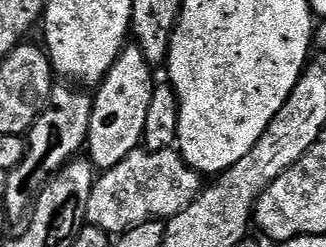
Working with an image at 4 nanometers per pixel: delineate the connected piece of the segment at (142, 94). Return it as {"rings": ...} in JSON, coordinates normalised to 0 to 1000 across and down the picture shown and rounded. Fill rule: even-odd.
{"rings":[[[414,174],[387,178],[383,198],[353,239],[340,287],[294,348],[282,381],[285,445],[279,449],[279,514],[273,518],[273,563],[267,575],[267,636],[282,652],[288,688],[319,692],[377,660],[390,628],[402,628],[417,603],[439,587],[439,514],[451,514],[451,449],[463,437],[463,385],[475,340],[472,267],[451,255],[439,206]]]}

